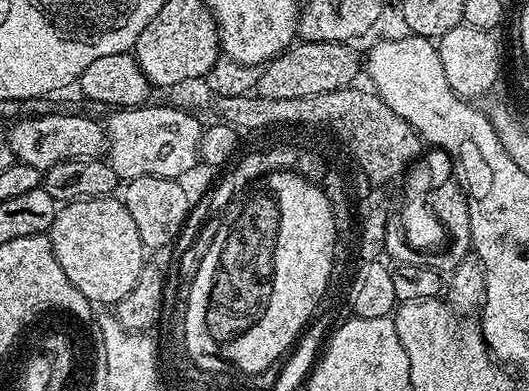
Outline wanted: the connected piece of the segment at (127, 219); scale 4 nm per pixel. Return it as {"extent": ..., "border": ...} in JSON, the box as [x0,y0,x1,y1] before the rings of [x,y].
{"extent":[50,197,146,305],"border":[[[116,197],[76,199],[63,204],[54,217],[50,232],[54,257],[62,265],[62,273],[88,298],[93,305],[114,305],[134,289],[146,265],[146,249],[130,209]]]}

